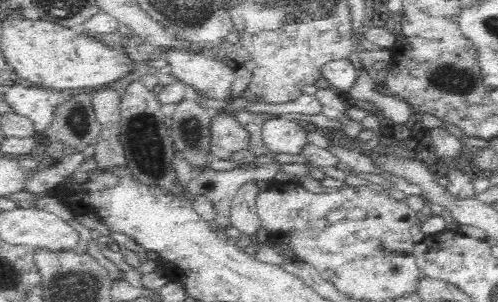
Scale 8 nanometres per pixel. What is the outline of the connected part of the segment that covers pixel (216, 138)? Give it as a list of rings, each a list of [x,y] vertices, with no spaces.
[[[214,114],[211,127],[211,156],[221,160],[231,160],[231,156],[239,150],[250,146],[249,130],[235,116]]]

